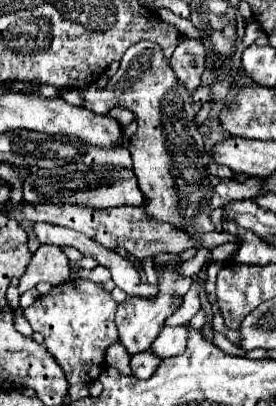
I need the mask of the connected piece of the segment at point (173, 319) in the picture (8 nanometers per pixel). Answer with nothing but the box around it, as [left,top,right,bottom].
[166,278,202,326]

